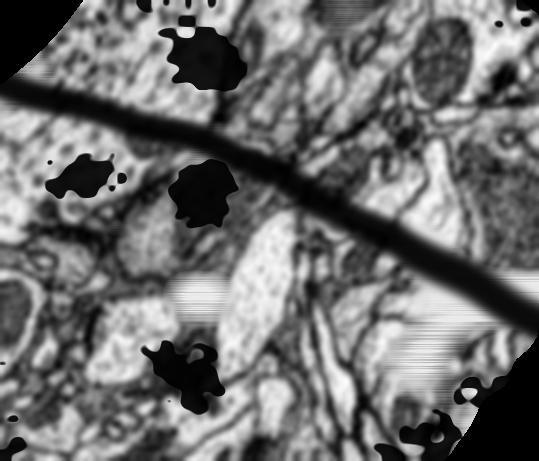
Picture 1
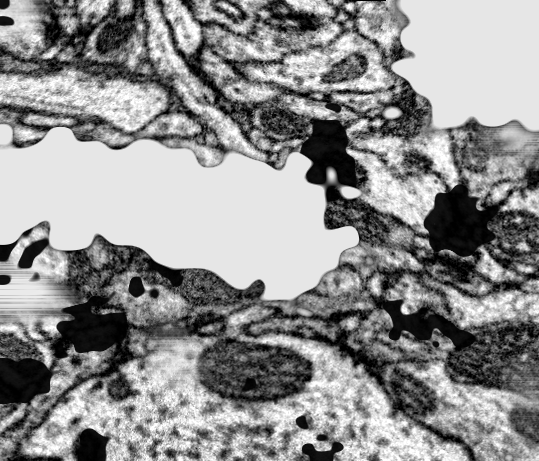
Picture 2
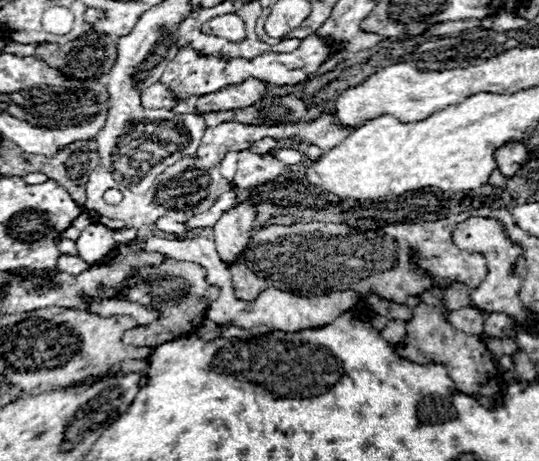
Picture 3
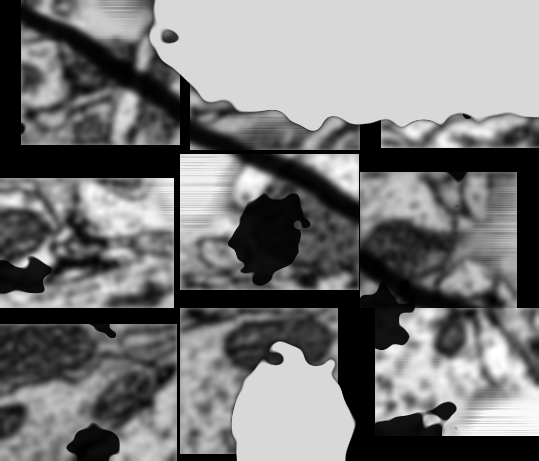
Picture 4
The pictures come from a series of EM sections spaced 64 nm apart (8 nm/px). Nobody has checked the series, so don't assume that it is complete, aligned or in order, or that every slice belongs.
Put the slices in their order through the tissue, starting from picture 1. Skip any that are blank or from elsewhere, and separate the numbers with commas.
1, 2, 4, 3

